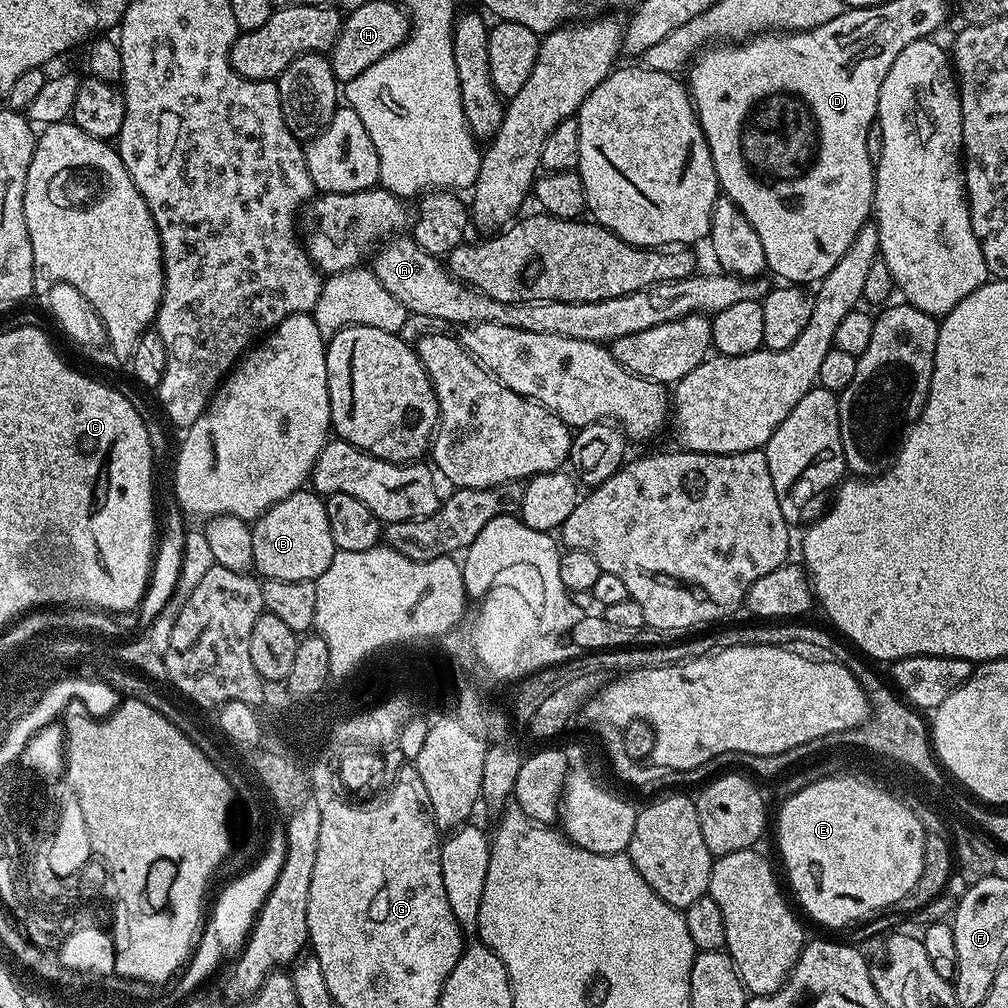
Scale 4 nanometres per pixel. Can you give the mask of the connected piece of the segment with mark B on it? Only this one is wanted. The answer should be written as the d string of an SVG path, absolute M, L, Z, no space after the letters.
M301 490L282 498L262 513L251 525L251 530L254 542L252 566L264 580L316 581L337 552L334 538L330 538L324 500L312 490Z

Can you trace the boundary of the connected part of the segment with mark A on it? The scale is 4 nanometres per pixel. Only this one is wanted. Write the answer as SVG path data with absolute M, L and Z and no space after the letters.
M404 234L389 239L371 257L370 267L378 282L382 282L382 286L386 286L386 290L390 290L390 294L394 294L394 298L398 298L398 302L414 315L429 315L438 322L444 323L445 320L459 326L494 322L498 326L514 326L538 334L562 334L566 338L595 344L611 342L626 334L638 334L638 330L650 330L650 326L662 326L683 316L715 314L726 310L726 306L734 306L734 302L760 300L770 291L767 279L732 276L729 272L716 270L713 276L693 274L631 292L622 298L606 298L602 302L567 304L546 300L534 304L503 304L463 280L457 280L437 257L426 254L422 246Z

